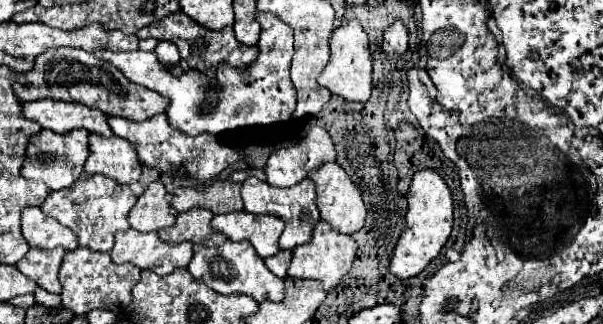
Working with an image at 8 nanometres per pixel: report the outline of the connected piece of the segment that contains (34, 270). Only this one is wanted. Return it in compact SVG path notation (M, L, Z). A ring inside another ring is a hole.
M30 248L26 256L16 264L16 268L32 278L38 286L46 288L48 292L60 294L60 282L58 282L58 270L64 256L64 248L54 250L42 250L42 248Z

